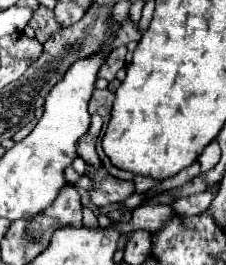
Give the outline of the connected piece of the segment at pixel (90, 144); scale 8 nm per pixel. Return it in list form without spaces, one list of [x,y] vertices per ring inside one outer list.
[[[94,116],[92,118],[92,128],[88,130],[88,136],[84,136],[84,140],[80,140],[80,148],[78,148],[78,156],[88,166],[92,166],[94,170],[102,168],[102,162],[100,162],[100,158],[96,154],[96,140],[98,140],[100,128],[102,128],[102,118],[100,116]]]

